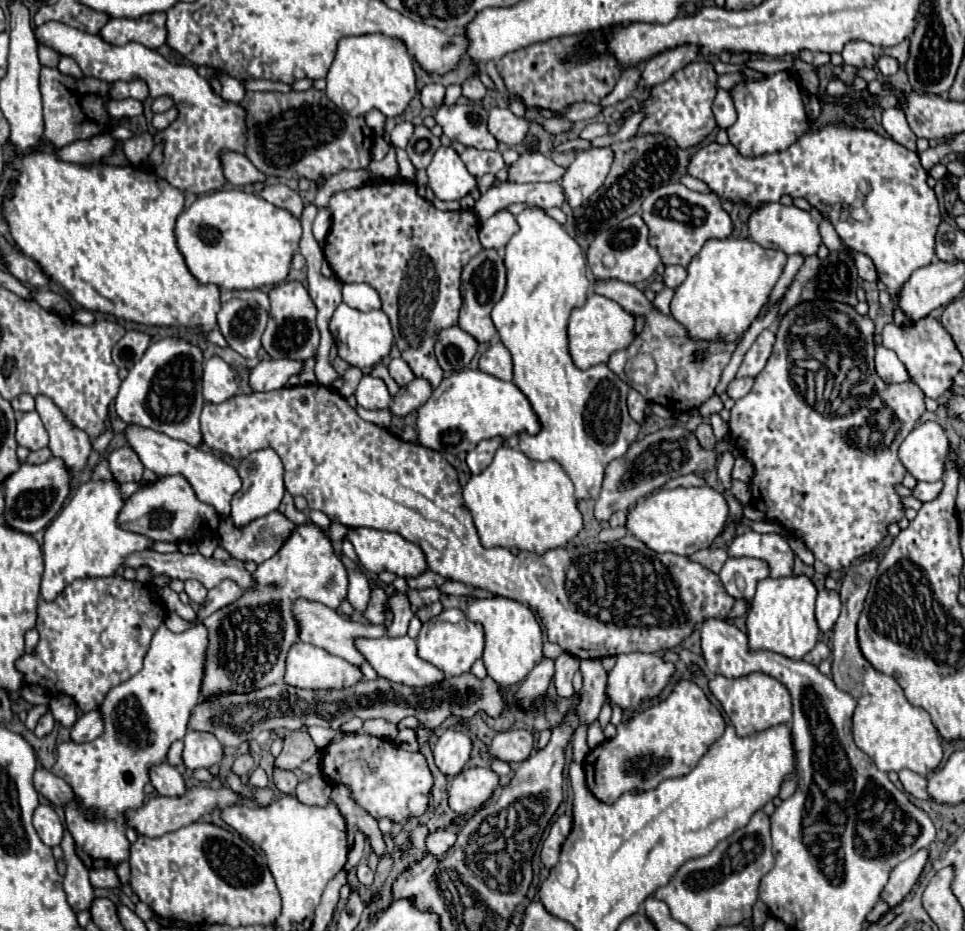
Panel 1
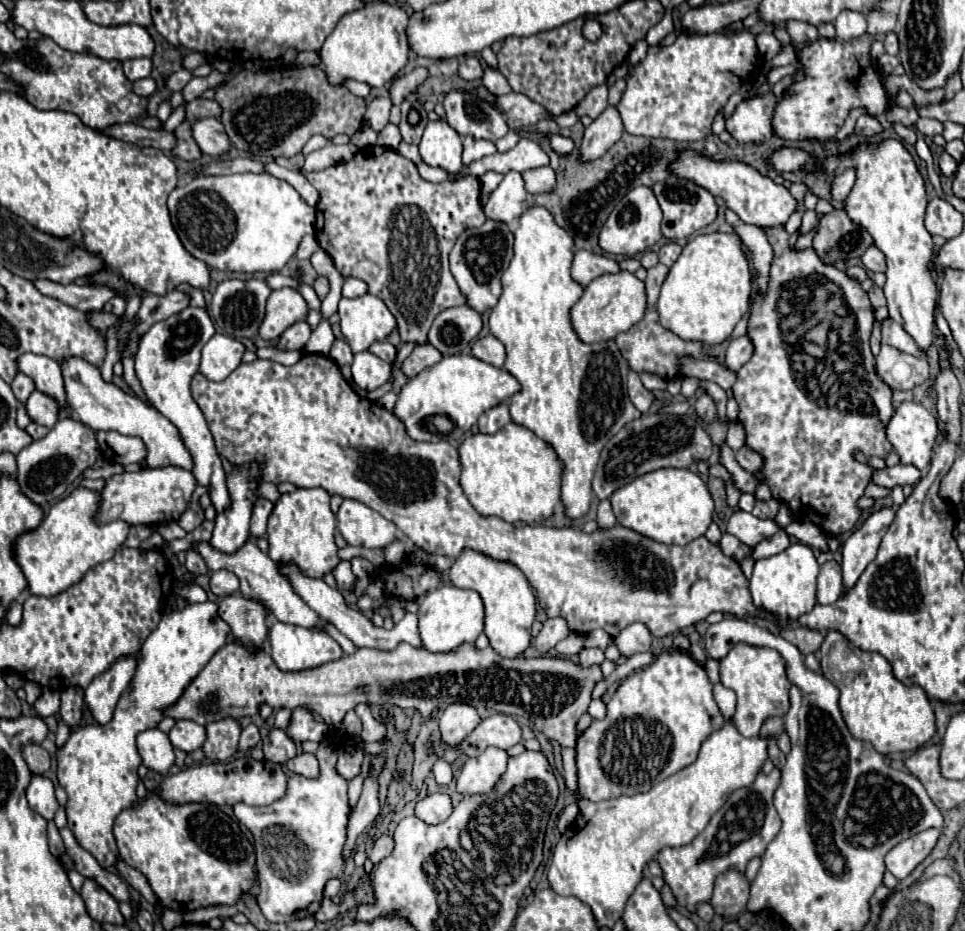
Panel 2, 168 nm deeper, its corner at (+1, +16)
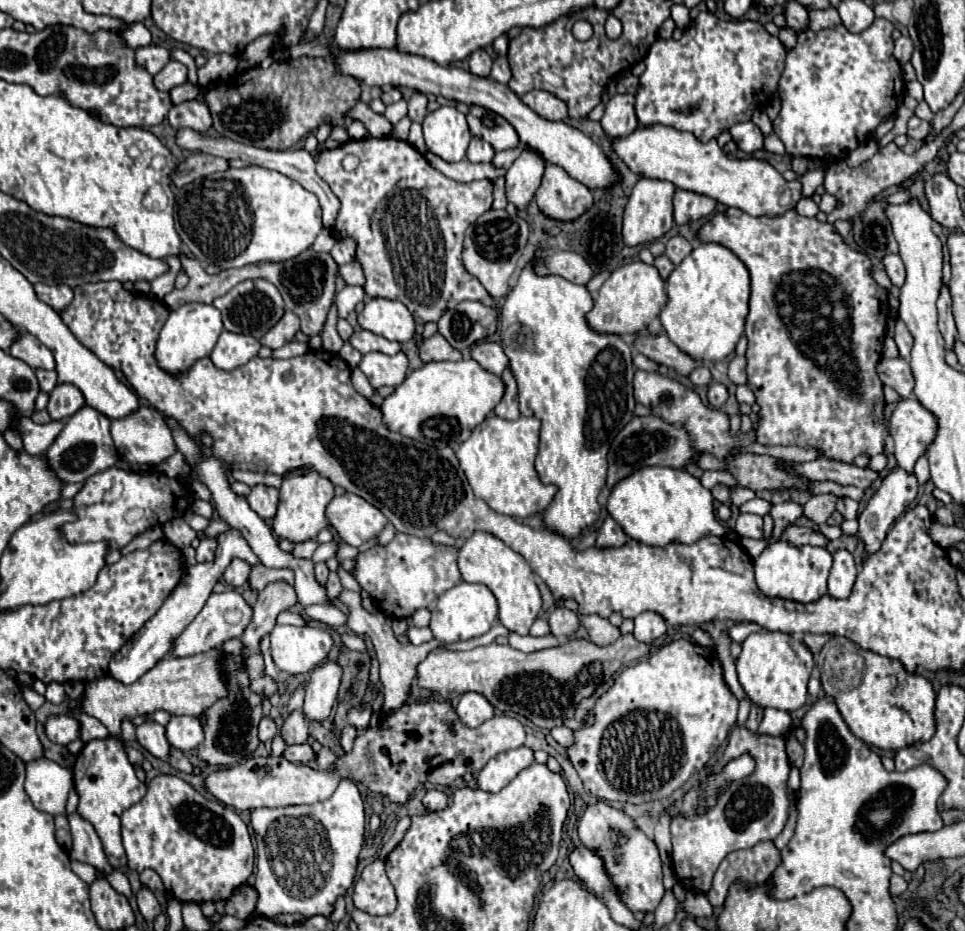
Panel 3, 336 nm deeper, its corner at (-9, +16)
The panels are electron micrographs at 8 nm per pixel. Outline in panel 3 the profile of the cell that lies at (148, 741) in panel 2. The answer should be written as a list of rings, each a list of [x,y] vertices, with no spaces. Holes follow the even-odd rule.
[[[145,720],[135,730],[137,730],[137,742],[145,750],[149,750],[155,758],[167,760],[167,756],[169,756],[169,744],[167,744],[167,738],[163,736],[163,726],[159,722]]]

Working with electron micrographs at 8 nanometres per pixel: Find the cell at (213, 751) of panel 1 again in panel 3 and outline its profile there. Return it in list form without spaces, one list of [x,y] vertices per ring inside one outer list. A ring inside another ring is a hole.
[[[171,716],[165,726],[165,738],[173,748],[195,750],[203,742],[203,726],[195,716]]]

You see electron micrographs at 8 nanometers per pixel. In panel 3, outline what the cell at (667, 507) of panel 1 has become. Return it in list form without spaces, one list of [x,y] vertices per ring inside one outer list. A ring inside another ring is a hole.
[[[645,466],[635,470],[633,474],[625,476],[623,480],[619,480],[613,488],[611,494],[607,498],[607,512],[611,514],[611,518],[623,528],[623,532],[633,538],[639,540],[643,544],[649,546],[667,546],[671,542],[681,542],[681,544],[691,544],[703,536],[727,536],[729,528],[721,526],[715,520],[713,514],[713,494],[711,490],[703,488],[701,482],[687,474],[685,470],[675,470],[675,468],[665,468],[665,466]]]

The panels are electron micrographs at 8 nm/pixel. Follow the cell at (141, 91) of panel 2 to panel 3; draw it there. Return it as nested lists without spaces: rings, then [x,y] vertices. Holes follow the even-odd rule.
[[[171,60],[159,74],[155,74],[153,80],[155,80],[155,88],[169,92],[171,88],[187,82],[187,68],[181,62]]]

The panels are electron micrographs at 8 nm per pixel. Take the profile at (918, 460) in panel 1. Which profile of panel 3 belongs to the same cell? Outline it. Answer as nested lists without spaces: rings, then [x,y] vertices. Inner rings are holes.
[[[899,400],[889,418],[889,434],[895,442],[899,468],[913,472],[917,458],[927,452],[927,444],[935,436],[935,418],[917,400]]]

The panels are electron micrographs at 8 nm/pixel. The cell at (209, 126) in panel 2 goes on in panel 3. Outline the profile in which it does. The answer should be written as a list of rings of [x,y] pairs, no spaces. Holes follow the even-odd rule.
[[[189,100],[173,106],[169,110],[169,122],[175,130],[191,128],[197,132],[207,132],[211,128],[211,116],[201,100]]]

